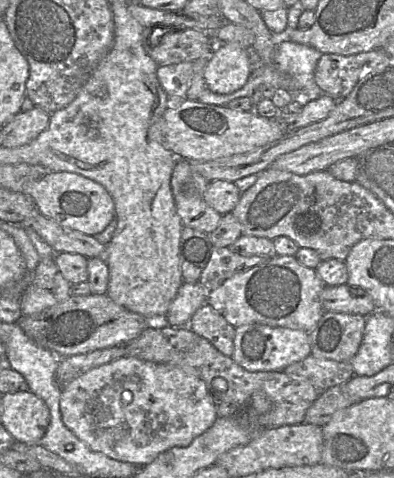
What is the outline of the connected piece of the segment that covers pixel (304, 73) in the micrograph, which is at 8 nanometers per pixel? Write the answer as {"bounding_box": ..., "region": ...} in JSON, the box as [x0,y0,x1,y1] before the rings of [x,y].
{"bounding_box":[196,37,323,106],"region":[[[280,37],[278,38],[277,51],[273,65],[260,64],[256,66],[248,82],[241,89],[231,94],[217,94],[205,88],[196,101],[216,106],[226,106],[233,100],[252,97],[256,89],[265,83],[275,86],[276,89],[286,89],[292,93],[296,99],[301,99],[302,101],[315,100],[323,94],[323,91],[316,84],[314,77],[317,63],[322,55],[321,52],[312,47],[295,43],[286,37]]]}

